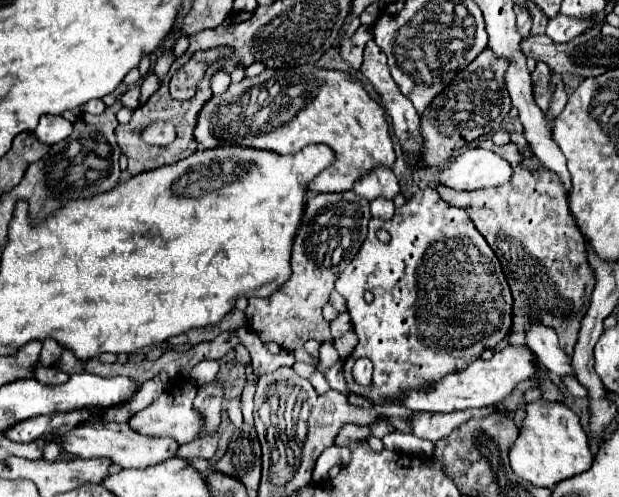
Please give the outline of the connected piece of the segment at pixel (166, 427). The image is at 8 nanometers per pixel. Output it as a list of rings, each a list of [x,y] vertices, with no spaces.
[[[181,380],[181,382],[173,384],[173,386],[171,386],[169,390],[165,390],[151,406],[147,406],[145,410],[133,414],[131,420],[129,420],[129,426],[131,426],[135,432],[143,434],[143,436],[167,436],[167,438],[175,440],[179,446],[191,442],[191,440],[197,436],[197,432],[199,432],[199,428],[201,428],[201,424],[203,424],[203,422],[201,422],[201,416],[199,416],[199,414],[195,412],[195,408],[193,408],[195,392],[197,392],[197,388],[195,388],[195,384],[189,382],[189,380]]]

